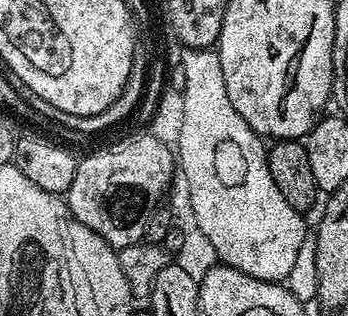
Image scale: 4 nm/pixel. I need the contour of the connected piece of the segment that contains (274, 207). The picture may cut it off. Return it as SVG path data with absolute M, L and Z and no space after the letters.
M189 48L185 53L188 53L182 60L186 71L183 93L185 119L178 142L178 167L186 173L190 183L190 203L193 204L195 223L210 239L223 264L254 279L283 282L293 270L306 234L306 228L300 222L301 210L290 207L290 203L282 199L282 191L278 191L278 187L274 187L274 179L270 179L265 142L249 127L246 119L234 111L234 103L230 103L230 95L226 95L226 79L222 79L219 52L215 48Z

